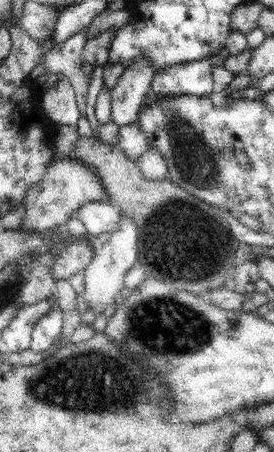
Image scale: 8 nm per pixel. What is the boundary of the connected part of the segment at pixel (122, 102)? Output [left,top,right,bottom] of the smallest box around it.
[110,57,154,127]

